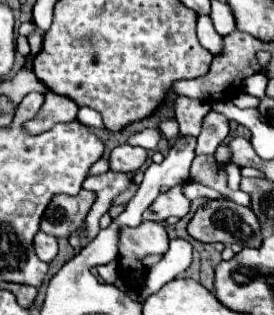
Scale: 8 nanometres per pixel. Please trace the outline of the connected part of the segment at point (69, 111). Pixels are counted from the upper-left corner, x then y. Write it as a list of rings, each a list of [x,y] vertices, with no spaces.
[[[49,91],[49,93],[45,93],[43,107],[29,123],[25,123],[25,127],[29,133],[41,133],[41,131],[51,129],[55,123],[73,121],[77,117],[77,111],[79,111],[79,107],[71,99],[65,99],[65,97]]]

